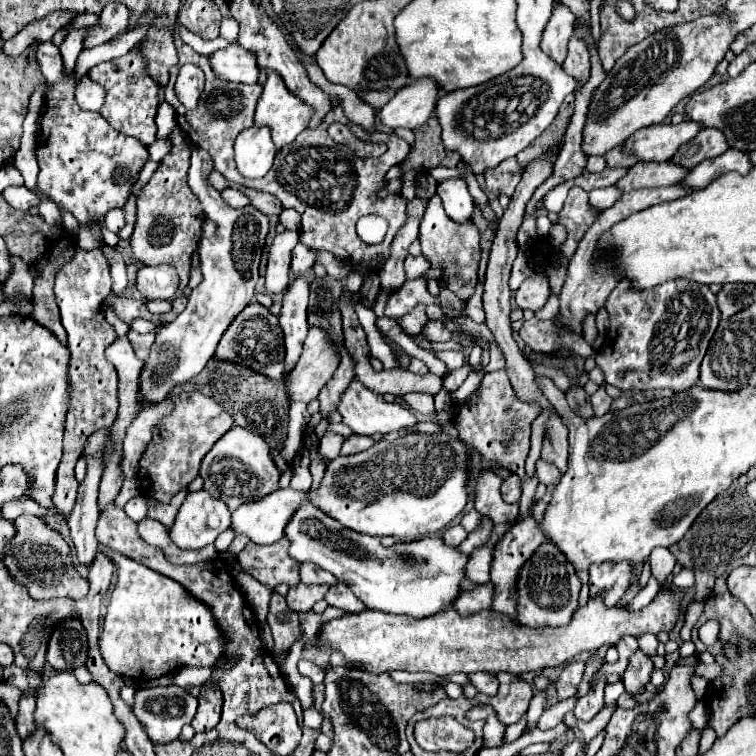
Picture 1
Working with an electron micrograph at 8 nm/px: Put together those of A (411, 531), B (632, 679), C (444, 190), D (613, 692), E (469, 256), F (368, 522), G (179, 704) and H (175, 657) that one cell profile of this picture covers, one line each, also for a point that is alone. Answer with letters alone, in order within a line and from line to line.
A F
B
C
D
E
G
H

